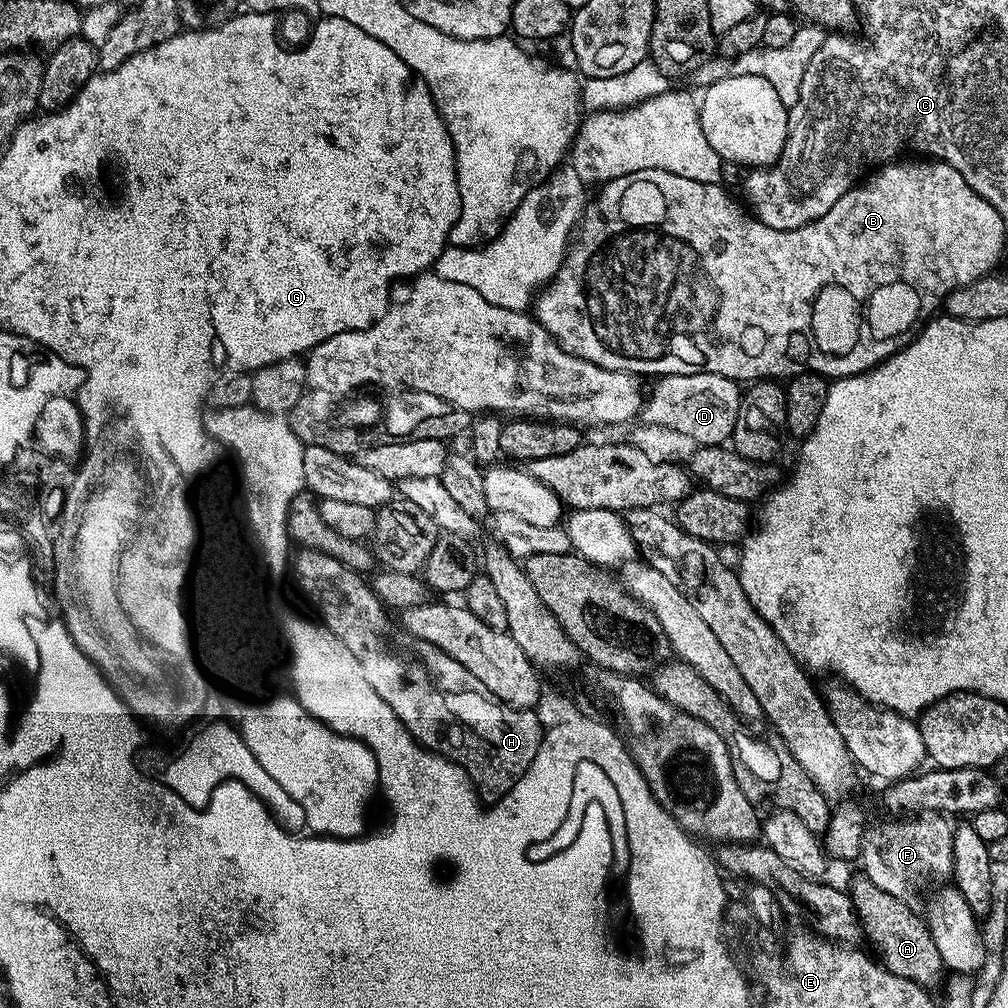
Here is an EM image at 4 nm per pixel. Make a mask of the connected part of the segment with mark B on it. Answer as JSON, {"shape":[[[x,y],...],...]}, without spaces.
{"shape":[[[931,158],[912,159],[916,160],[910,161],[909,164],[889,162],[879,170],[873,171],[871,173],[871,175],[873,174],[872,177],[869,175],[859,186],[851,188],[846,194],[842,194],[842,198],[838,198],[838,202],[834,202],[834,206],[830,206],[830,210],[825,216],[818,218],[814,222],[810,222],[806,226],[796,228],[792,232],[776,231],[770,226],[763,224],[760,220],[753,218],[747,211],[744,213],[743,210],[727,196],[729,193],[725,191],[720,184],[690,182],[690,178],[682,178],[678,174],[670,174],[666,170],[638,170],[634,174],[626,174],[622,178],[609,180],[599,189],[601,192],[597,194],[596,201],[594,201],[593,204],[591,201],[591,203],[585,207],[584,215],[580,217],[578,225],[578,240],[580,236],[580,245],[578,245],[577,248],[576,245],[569,247],[568,254],[564,258],[564,264],[558,270],[558,274],[553,280],[549,280],[539,295],[537,295],[534,301],[535,318],[570,354],[574,354],[586,362],[594,362],[606,370],[634,372],[644,378],[648,378],[648,370],[680,370],[680,375],[688,375],[688,370],[694,370],[694,374],[709,372],[710,374],[724,375],[726,378],[737,382],[770,380],[773,378],[781,378],[780,376],[784,376],[783,378],[791,378],[800,376],[804,372],[817,372],[819,376],[825,378],[843,378],[845,376],[857,376],[863,372],[868,372],[883,360],[887,360],[889,356],[893,356],[896,352],[901,352],[901,350],[914,339],[913,329],[919,330],[923,328],[929,320],[933,319],[933,317],[941,311],[944,301],[948,299],[949,292],[953,292],[955,288],[964,288],[980,276],[989,275],[989,273],[995,269],[992,267],[1004,256],[1005,217],[1000,216],[998,210],[994,210],[994,206],[990,206],[990,202],[983,200],[978,193],[968,185],[966,178],[962,178],[962,174],[958,174],[958,170],[954,170],[950,165],[937,162]]]}

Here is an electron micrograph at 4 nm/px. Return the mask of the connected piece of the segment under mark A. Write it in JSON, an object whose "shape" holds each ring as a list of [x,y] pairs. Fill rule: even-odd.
{"shape":[[[866,875],[858,878],[850,887],[852,905],[856,911],[856,919],[860,922],[863,935],[868,935],[870,943],[876,947],[875,955],[886,970],[914,982],[929,990],[935,989],[945,979],[946,969],[942,962],[942,954],[938,954],[938,946],[934,946],[934,938],[930,934],[925,917],[914,912],[907,899],[892,896],[886,890],[878,890],[874,882]]]}

